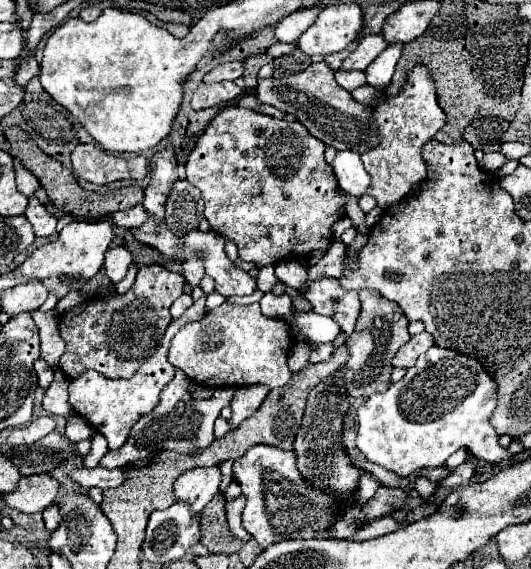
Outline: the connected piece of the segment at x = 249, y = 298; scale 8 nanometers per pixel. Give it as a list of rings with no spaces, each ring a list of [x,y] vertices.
[[[260,290],[254,291],[251,295],[246,295],[246,296],[232,296],[228,298],[227,300],[230,301],[231,303],[234,303],[236,305],[249,305],[254,302],[259,302],[260,299],[263,296],[263,292]]]

